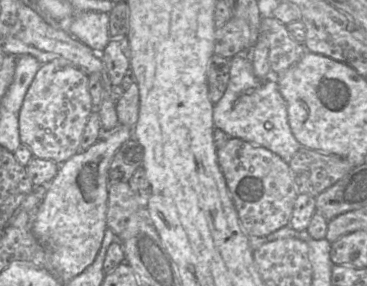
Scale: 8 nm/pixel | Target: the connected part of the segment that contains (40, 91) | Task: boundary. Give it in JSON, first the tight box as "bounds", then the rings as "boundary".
{"bounds":[19,61,93,164],"boundary":[[[55,61],[41,64],[19,112],[19,135],[35,158],[63,164],[80,151],[80,141],[93,111],[89,77],[79,68]]]}

